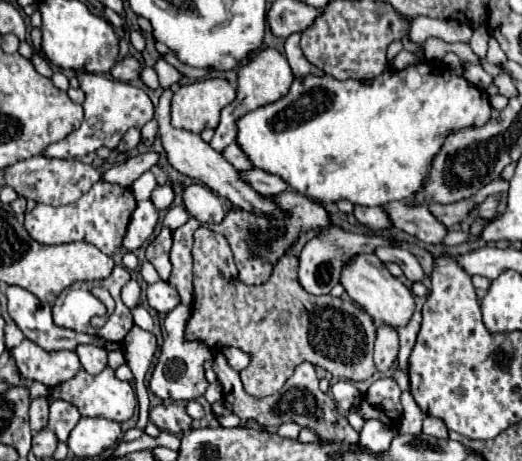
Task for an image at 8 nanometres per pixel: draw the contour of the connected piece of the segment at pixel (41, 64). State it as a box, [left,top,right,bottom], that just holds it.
[32,53,52,77]

